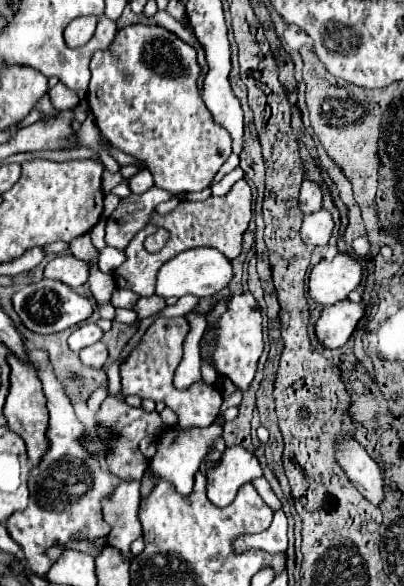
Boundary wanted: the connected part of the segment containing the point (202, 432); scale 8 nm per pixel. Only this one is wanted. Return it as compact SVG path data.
M217 423L209 427L193 427L193 429L167 427L165 431L161 431L157 453L149 459L149 473L145 473L141 479L141 499L147 499L155 489L155 485L161 481L171 483L179 495L189 495L193 489L195 473L199 471L205 457L211 451L215 451L215 441L221 437L223 437L223 427Z

